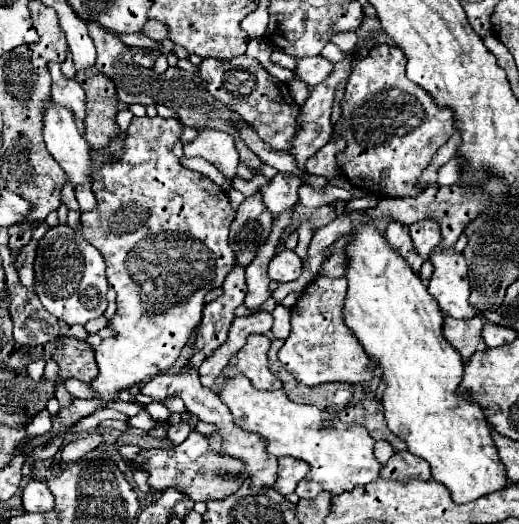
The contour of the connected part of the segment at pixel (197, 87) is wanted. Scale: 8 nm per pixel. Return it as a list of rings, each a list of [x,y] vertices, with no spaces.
[[[95,20],[87,22],[87,30],[89,30],[89,34],[91,34],[93,42],[95,42],[95,48],[97,48],[97,70],[103,72],[105,76],[109,76],[109,80],[113,80],[113,84],[117,88],[119,102],[123,102],[123,104],[143,104],[143,106],[165,104],[171,110],[175,110],[175,114],[181,120],[181,124],[185,124],[189,128],[195,128],[195,130],[211,128],[211,130],[221,130],[221,132],[231,134],[235,138],[239,158],[247,168],[257,170],[259,166],[263,166],[263,162],[249,150],[249,146],[239,136],[241,124],[247,124],[247,122],[235,110],[229,110],[223,102],[215,100],[211,96],[211,92],[205,88],[205,84],[203,84],[199,74],[185,72],[185,70],[181,70],[177,66],[167,68],[165,74],[157,74],[153,68],[143,68],[143,66],[135,64],[133,62],[133,54],[135,54],[133,48],[123,44],[121,38],[115,32],[103,28]]]

